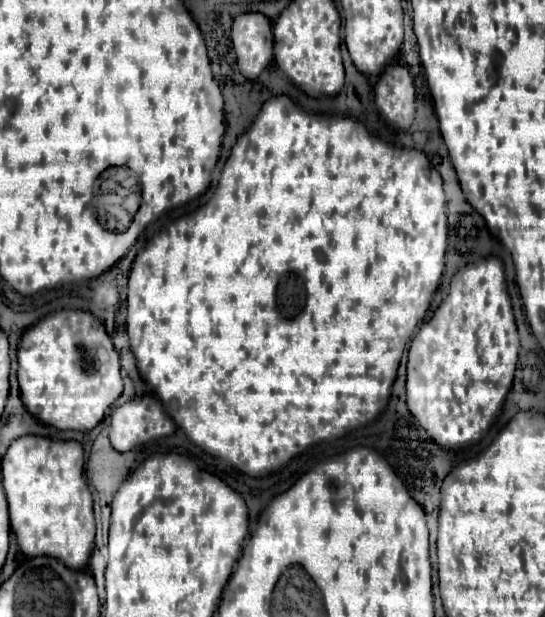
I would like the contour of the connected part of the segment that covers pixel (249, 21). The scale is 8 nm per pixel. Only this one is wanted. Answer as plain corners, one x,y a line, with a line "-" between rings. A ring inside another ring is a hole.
258,12
240,14
232,24
236,64
246,80
256,80
272,60
272,24

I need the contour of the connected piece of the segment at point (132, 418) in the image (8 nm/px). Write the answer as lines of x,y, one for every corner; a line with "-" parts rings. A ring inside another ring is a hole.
156,396
114,404
112,408
110,442
118,452
130,452
148,440
170,436
174,430
174,422
168,418

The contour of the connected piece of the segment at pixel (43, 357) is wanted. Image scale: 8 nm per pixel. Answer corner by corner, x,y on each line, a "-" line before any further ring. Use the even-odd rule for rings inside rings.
78,310
54,312
24,332
18,344
18,384
20,384
20,398
26,410
36,420
54,426
58,430
76,430
76,432
90,432
92,428
96,428
108,414
110,406
120,398
124,388
120,374
120,356
114,350
110,336
90,312
78,312

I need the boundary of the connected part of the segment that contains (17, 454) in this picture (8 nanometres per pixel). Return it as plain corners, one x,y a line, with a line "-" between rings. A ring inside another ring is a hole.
22,436
14,440
2,458
2,484
10,508
10,526
16,534
18,546
26,558
50,556
62,560
66,568
80,572
88,566
90,554
94,550
94,500
84,478
84,450
78,442
60,442
40,436

